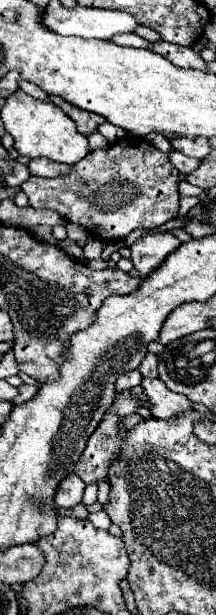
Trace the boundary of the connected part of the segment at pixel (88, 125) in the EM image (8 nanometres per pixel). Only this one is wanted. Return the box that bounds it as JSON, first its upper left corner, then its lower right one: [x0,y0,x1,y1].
[51,96,103,136]

